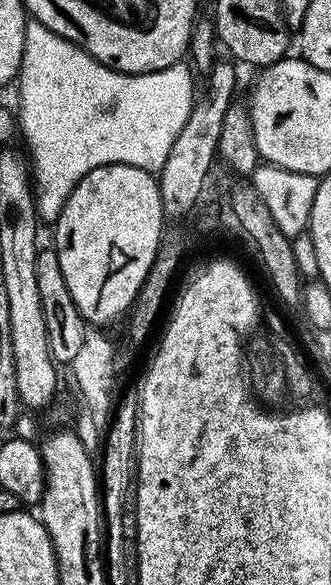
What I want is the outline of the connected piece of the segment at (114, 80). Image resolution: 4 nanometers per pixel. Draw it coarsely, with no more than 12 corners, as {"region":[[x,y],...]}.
{"region":[[28,20],[17,78],[40,218],[97,167],[152,175],[187,63],[119,73]]}

